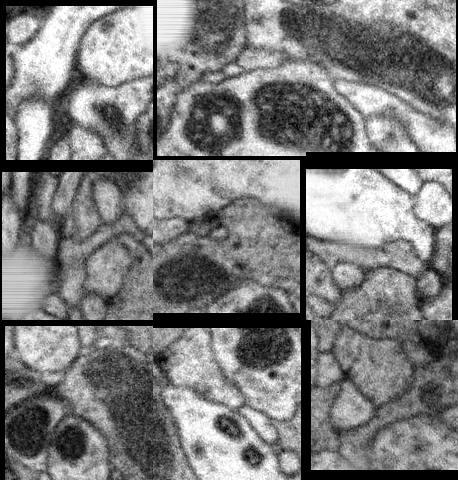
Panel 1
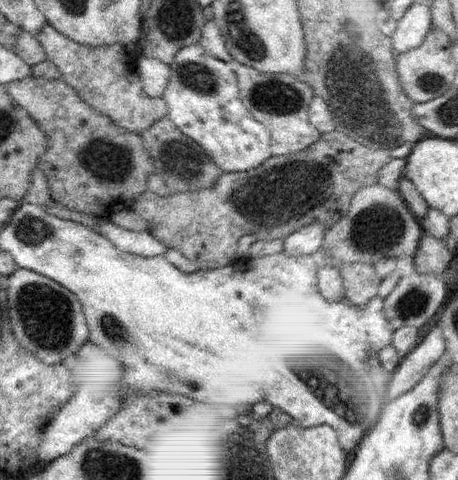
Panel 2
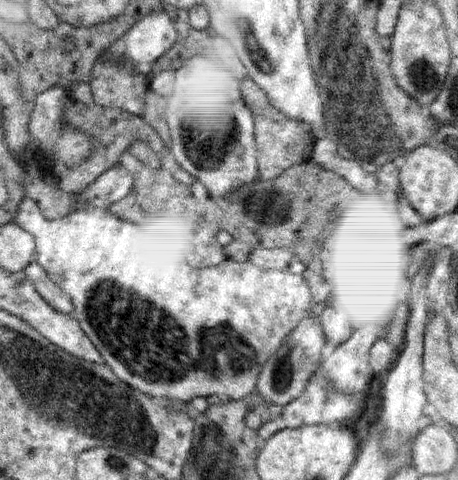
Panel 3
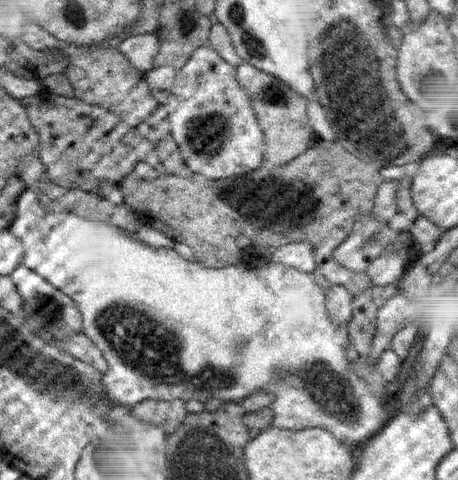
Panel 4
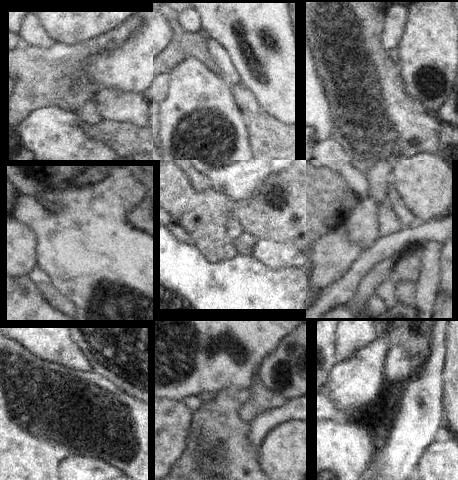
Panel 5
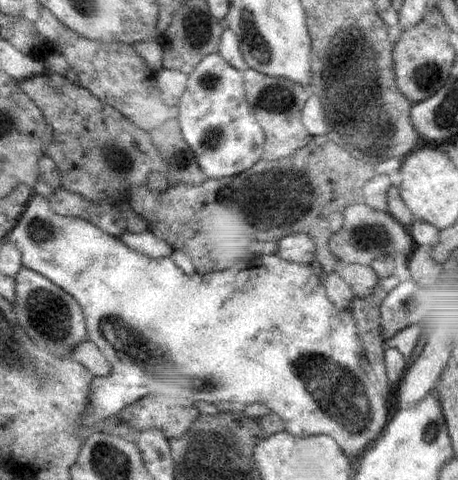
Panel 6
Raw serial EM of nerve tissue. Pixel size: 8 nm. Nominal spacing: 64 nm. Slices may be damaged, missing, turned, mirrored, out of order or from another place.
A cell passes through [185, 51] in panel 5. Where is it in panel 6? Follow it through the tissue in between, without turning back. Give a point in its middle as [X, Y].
[194, 34]

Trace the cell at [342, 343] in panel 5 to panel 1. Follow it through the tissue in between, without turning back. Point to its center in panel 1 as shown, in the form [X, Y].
[106, 195]

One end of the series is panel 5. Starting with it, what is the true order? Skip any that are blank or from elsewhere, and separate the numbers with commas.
5, 3, 1, 4, 6, 2

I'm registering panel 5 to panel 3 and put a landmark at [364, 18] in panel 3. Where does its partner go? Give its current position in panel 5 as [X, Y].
[371, 25]

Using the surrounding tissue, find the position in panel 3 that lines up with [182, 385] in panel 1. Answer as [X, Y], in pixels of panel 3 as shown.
[294, 112]

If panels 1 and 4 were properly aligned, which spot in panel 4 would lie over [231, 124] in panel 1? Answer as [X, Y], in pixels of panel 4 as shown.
[210, 350]

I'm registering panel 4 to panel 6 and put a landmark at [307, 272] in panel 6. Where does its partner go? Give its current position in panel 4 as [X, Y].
[309, 274]

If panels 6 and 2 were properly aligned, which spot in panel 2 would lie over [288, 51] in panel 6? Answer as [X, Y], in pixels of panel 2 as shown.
[286, 52]

